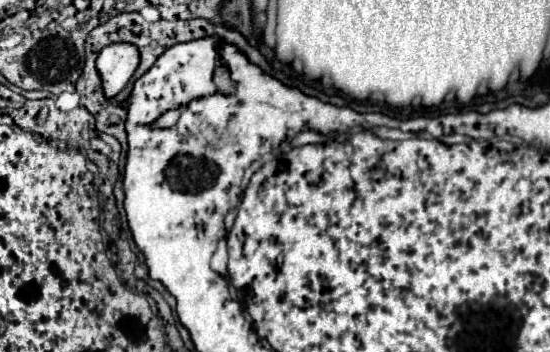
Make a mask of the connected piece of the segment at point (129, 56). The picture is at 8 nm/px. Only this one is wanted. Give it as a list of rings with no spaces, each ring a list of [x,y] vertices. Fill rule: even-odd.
[[[119,42],[101,50],[97,58],[97,70],[101,74],[107,98],[119,94],[125,88],[137,64],[139,64],[139,52],[133,44]]]

